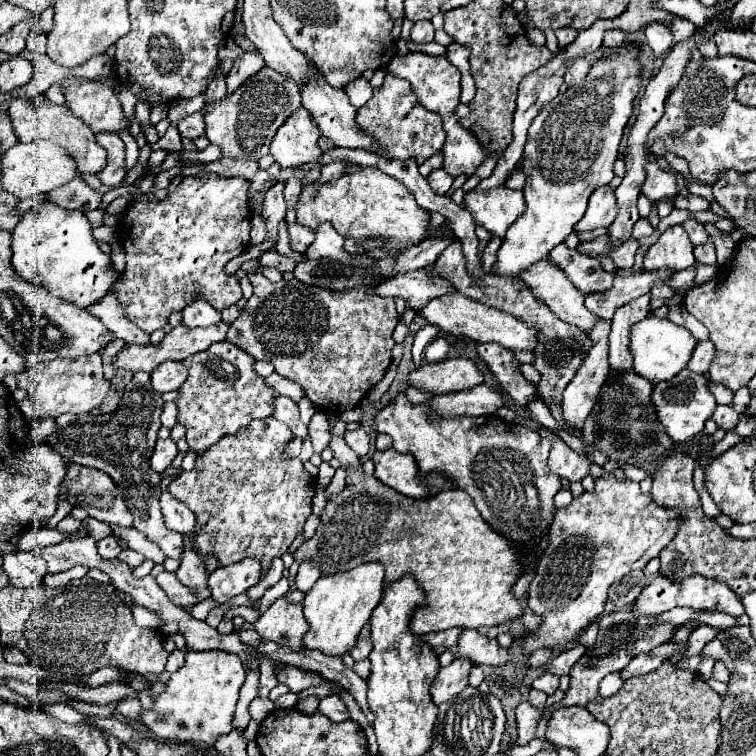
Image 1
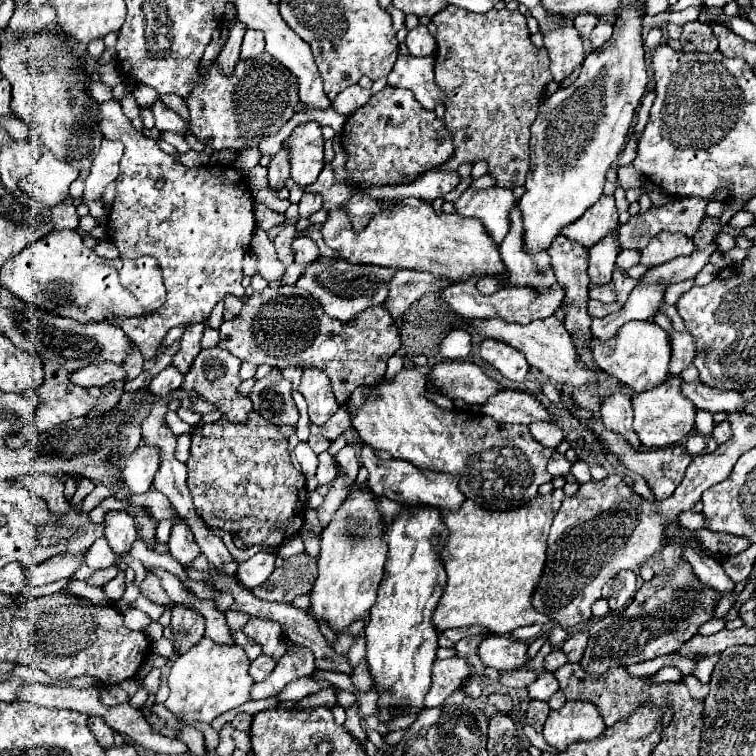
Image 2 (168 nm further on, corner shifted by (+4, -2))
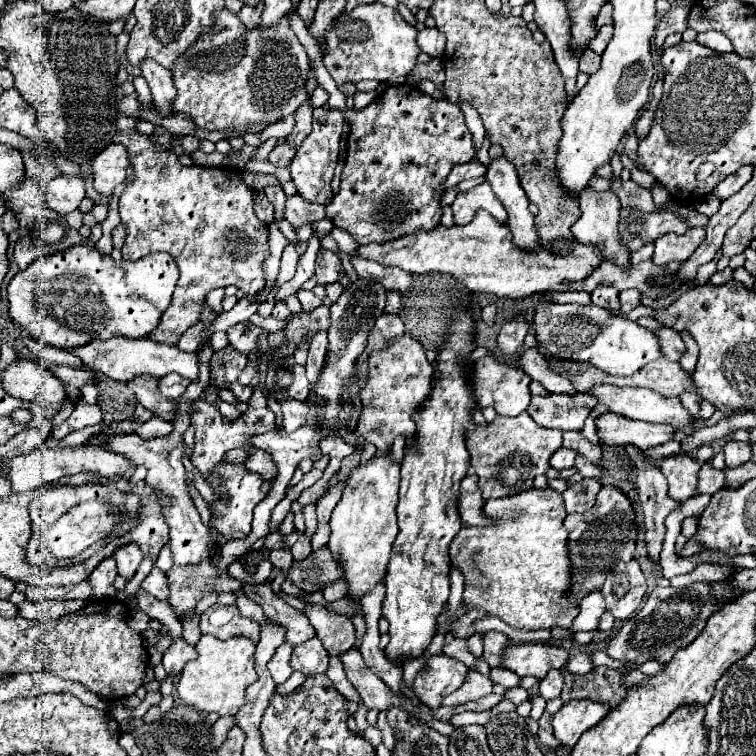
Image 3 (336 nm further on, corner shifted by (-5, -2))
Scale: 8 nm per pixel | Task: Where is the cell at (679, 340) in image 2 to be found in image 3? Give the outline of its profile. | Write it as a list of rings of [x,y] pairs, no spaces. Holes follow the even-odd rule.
[[[661,326],[661,328],[655,330],[655,336],[659,338],[661,354],[663,354],[665,358],[669,358],[669,360],[679,360],[679,358],[681,358],[681,354],[685,352],[685,344],[683,344],[679,332]]]

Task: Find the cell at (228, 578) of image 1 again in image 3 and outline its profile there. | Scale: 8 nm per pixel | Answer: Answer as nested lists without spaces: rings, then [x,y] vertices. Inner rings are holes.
[[[271,550],[269,554],[269,560],[273,564],[273,568],[277,570],[289,570],[291,564],[293,564],[293,556],[291,556],[291,550]]]

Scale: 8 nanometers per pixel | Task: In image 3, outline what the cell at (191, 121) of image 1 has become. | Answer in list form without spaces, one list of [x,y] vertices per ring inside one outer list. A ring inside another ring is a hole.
[[[143,60],[139,68],[141,68],[141,76],[149,84],[153,104],[157,104],[161,112],[167,112],[171,106],[171,100],[175,98],[175,86],[173,86],[171,72],[163,68],[161,64],[157,64],[155,60]]]

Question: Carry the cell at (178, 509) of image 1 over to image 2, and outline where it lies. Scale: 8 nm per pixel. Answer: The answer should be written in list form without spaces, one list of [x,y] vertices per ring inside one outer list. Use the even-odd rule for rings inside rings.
[[[178,516],[174,522],[172,522],[172,532],[170,532],[170,540],[168,540],[168,548],[170,548],[170,554],[182,564],[186,566],[192,558],[196,558],[200,554],[200,548],[194,540],[194,534],[186,522],[186,518]]]

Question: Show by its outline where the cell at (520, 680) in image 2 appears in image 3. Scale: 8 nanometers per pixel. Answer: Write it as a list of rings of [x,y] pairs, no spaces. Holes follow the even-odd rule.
[[[491,668],[491,680],[495,682],[495,684],[501,684],[501,686],[505,686],[505,688],[513,688],[513,686],[517,686],[519,684],[519,676],[515,674],[515,672],[509,672],[509,670],[505,670],[505,668]]]

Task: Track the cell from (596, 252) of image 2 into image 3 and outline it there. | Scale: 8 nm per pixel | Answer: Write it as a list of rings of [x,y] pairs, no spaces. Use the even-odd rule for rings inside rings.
[[[597,286],[591,292],[591,302],[599,308],[607,308],[611,312],[619,310],[619,290],[613,286]]]

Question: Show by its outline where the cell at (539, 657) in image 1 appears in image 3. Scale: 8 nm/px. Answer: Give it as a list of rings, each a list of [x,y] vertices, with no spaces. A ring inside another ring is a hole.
[[[571,652],[571,660],[567,662],[567,670],[575,674],[589,674],[595,666],[591,664],[591,656],[587,652]]]

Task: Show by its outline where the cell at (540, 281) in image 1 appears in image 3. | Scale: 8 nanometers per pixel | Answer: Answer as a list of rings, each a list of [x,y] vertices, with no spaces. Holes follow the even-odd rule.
[[[499,156],[489,162],[485,176],[509,214],[507,226],[513,232],[515,244],[525,250],[539,248],[539,238],[533,226],[535,216],[529,212],[529,198],[517,180],[515,166]]]

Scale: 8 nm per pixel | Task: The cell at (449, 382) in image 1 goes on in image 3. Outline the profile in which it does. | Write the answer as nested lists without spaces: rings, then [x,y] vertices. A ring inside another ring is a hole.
[[[485,356],[485,358],[477,360],[471,370],[471,384],[473,384],[473,392],[475,392],[479,408],[493,406],[493,408],[497,408],[497,414],[501,414],[501,416],[517,416],[523,410],[527,410],[527,406],[531,402],[531,392],[529,392],[531,378],[513,362],[511,364],[501,362],[493,356]]]

